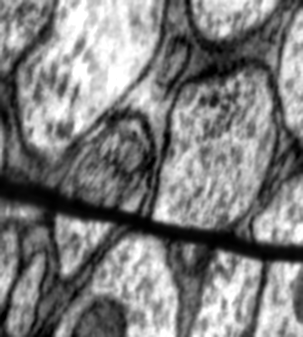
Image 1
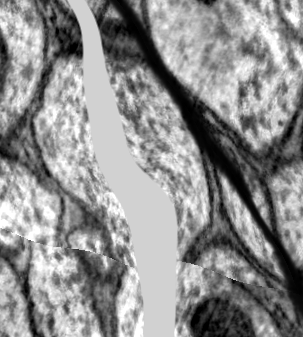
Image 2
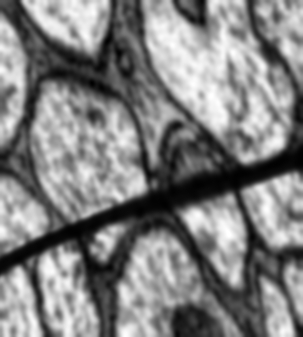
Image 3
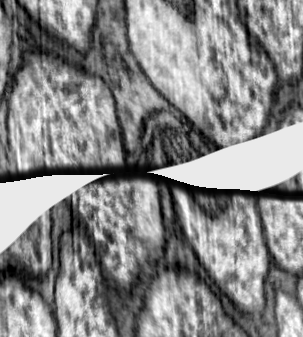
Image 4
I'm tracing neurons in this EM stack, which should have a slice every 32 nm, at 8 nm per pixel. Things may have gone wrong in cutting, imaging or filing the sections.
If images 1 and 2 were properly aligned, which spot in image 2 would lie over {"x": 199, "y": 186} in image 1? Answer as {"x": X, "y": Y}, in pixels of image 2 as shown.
{"x": 154, "y": 158}

